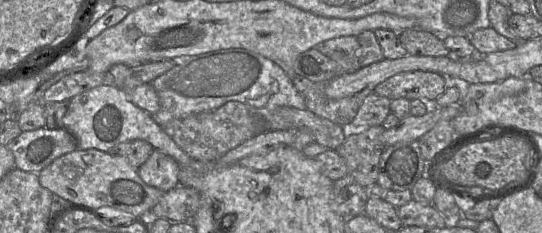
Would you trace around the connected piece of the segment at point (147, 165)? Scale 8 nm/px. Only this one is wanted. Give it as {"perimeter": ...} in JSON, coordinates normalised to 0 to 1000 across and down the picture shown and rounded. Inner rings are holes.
{"perimeter":[[[282,639],[275,678],[253,725],[253,738],[271,794],[301,824],[330,790],[330,704],[290,639]]]}

